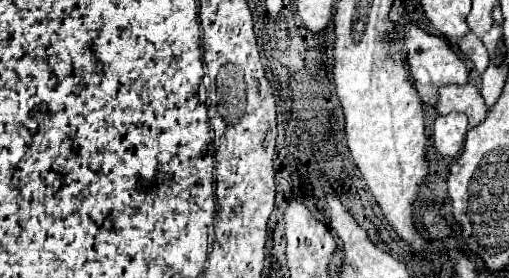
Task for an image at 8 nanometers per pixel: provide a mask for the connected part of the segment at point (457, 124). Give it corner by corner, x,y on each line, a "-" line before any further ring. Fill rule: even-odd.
448,114
438,116
434,122
434,146
444,158
456,158
464,136
468,132
468,120
464,114

